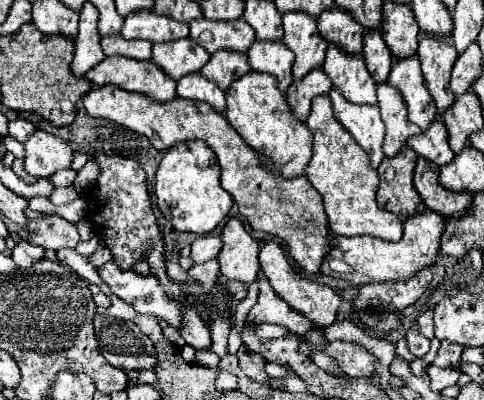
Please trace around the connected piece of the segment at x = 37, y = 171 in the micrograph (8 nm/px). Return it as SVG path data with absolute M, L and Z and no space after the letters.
M34 131L24 143L24 169L34 177L52 177L58 169L68 169L74 159L72 147L48 131Z

